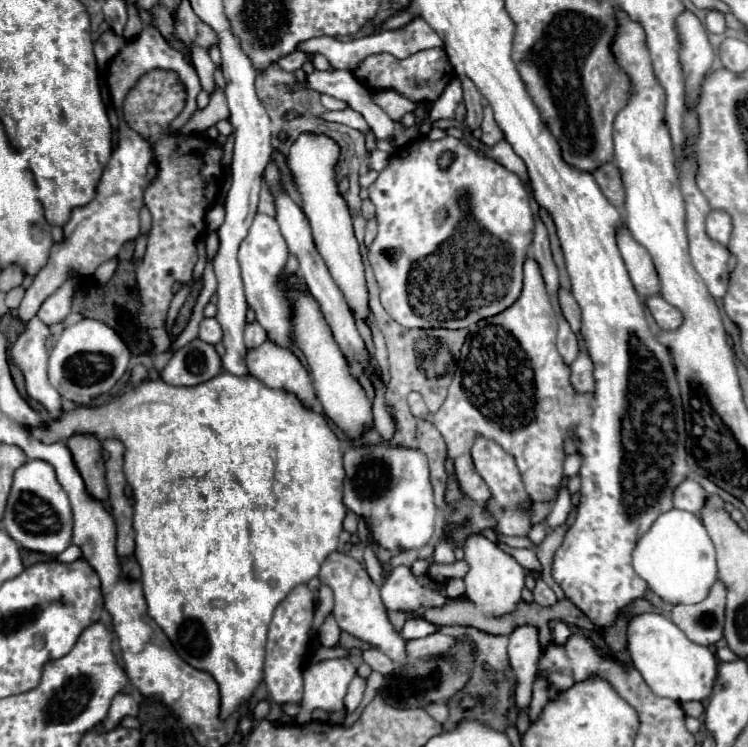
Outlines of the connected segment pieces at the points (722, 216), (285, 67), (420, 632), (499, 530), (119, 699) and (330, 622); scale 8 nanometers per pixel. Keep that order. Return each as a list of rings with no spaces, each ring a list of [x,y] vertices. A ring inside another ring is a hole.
[[[712,211],[706,219],[706,231],[710,235],[710,239],[728,245],[730,241],[730,231],[732,231],[732,221],[730,215],[724,211]]]
[[[294,51],[294,53],[284,55],[282,59],[278,59],[276,65],[278,65],[282,71],[296,71],[296,69],[302,67],[302,63],[304,63],[306,59],[312,59],[312,55],[302,53],[302,51]]]
[[[414,617],[414,619],[408,619],[402,627],[402,637],[404,639],[422,639],[426,635],[432,635],[436,633],[440,627],[438,625],[432,625],[432,623],[426,623],[426,619],[422,617]]]
[[[482,435],[476,437],[474,445],[472,445],[472,461],[474,467],[478,471],[478,475],[486,481],[488,489],[490,489],[490,499],[486,501],[486,513],[492,515],[496,519],[496,535],[528,535],[532,529],[532,507],[522,509],[522,503],[530,503],[530,497],[526,493],[526,487],[522,483],[522,475],[518,471],[518,465],[514,463],[514,457],[510,453],[506,453],[496,441],[486,439]]]
[[[120,693],[120,695],[114,697],[112,707],[110,707],[110,713],[108,713],[106,721],[102,723],[102,729],[114,729],[114,727],[118,727],[120,719],[122,717],[128,717],[128,715],[136,717],[138,715],[138,705],[136,705],[136,701],[134,701],[132,695]]]
[[[330,615],[330,617],[326,617],[324,625],[320,627],[320,643],[326,647],[334,647],[334,645],[338,645],[338,639],[340,639],[340,627],[334,621],[334,617]]]

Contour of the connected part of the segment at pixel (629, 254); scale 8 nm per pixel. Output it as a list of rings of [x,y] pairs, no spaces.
[[[626,225],[616,231],[616,241],[638,295],[642,299],[656,295],[660,291],[660,285],[650,253],[640,243],[634,243],[634,239],[630,239],[630,231],[626,231]]]

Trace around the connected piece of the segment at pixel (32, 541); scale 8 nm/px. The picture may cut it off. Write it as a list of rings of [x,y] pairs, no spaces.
[[[28,461],[14,473],[12,491],[2,521],[8,535],[30,551],[58,555],[72,543],[74,519],[70,501],[56,481],[54,469],[46,461]]]

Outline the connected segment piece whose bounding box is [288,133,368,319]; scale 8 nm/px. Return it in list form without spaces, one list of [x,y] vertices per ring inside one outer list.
[[[302,133],[298,141],[290,147],[288,155],[288,167],[292,175],[296,177],[298,191],[302,193],[304,199],[304,213],[310,221],[314,243],[318,253],[322,255],[332,279],[336,285],[342,289],[350,309],[366,319],[368,315],[368,291],[366,291],[366,281],[364,281],[364,267],[362,267],[362,257],[358,251],[358,241],[352,231],[352,219],[346,207],[346,201],[336,189],[336,179],[334,179],[334,165],[338,161],[340,147],[326,135],[312,135],[312,133]]]

